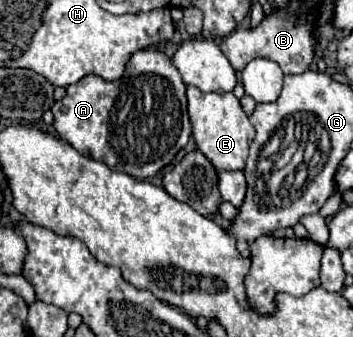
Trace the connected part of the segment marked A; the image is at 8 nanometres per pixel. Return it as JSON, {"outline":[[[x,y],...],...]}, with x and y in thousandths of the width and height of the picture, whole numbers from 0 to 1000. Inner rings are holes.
{"outline":[[[408,145],[380,157],[340,240],[289,240],[278,223],[238,223],[187,270],[187,288],[147,318],[164,401],[221,454],[380,531],[442,519],[538,412],[527,252],[482,169],[453,151]]]}

